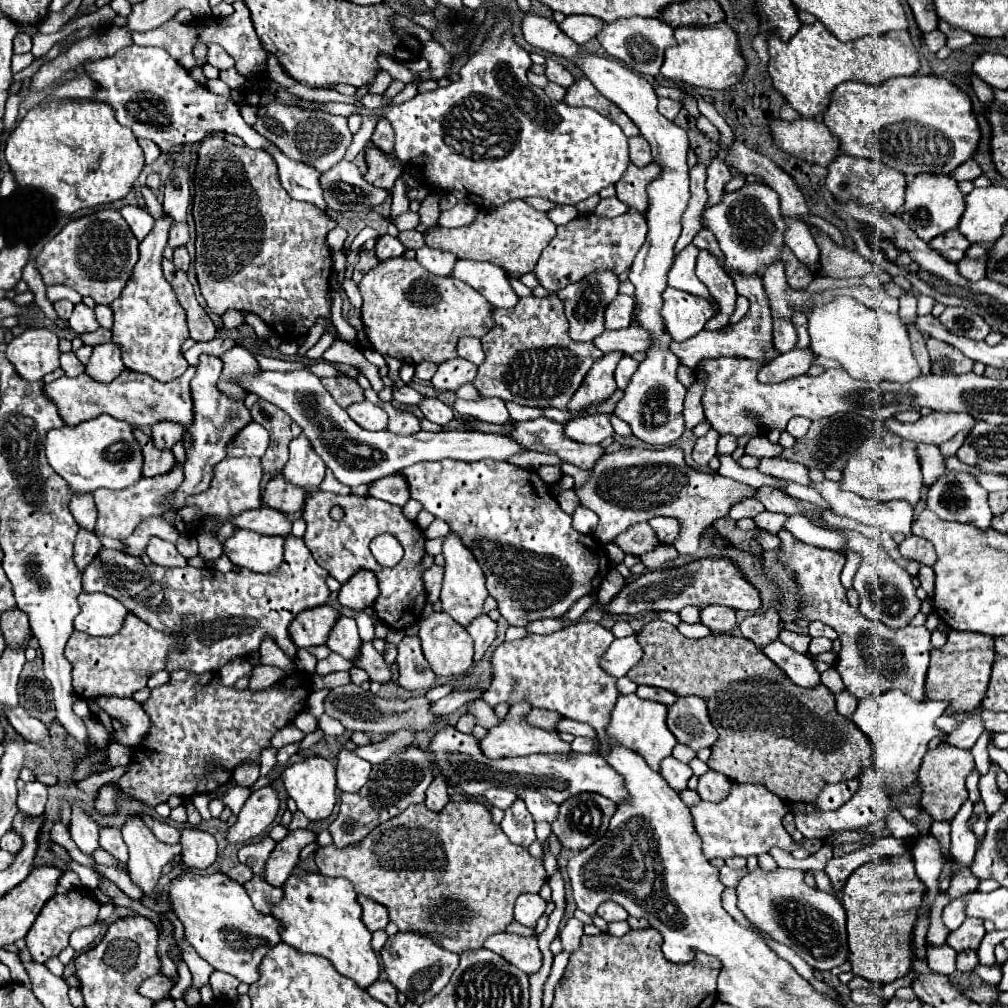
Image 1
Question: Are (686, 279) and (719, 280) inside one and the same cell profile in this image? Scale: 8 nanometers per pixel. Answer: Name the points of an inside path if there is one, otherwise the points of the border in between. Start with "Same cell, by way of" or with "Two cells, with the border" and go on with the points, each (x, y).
Two cells, with the border (700, 250), (696, 260), (696, 274), (701, 283), (707, 287), (709, 295), (715, 299), (716, 304)

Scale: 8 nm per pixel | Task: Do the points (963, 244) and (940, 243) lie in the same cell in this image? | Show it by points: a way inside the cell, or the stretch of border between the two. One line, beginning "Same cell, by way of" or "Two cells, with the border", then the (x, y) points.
Same cell, by way of (960, 242), (944, 247)

